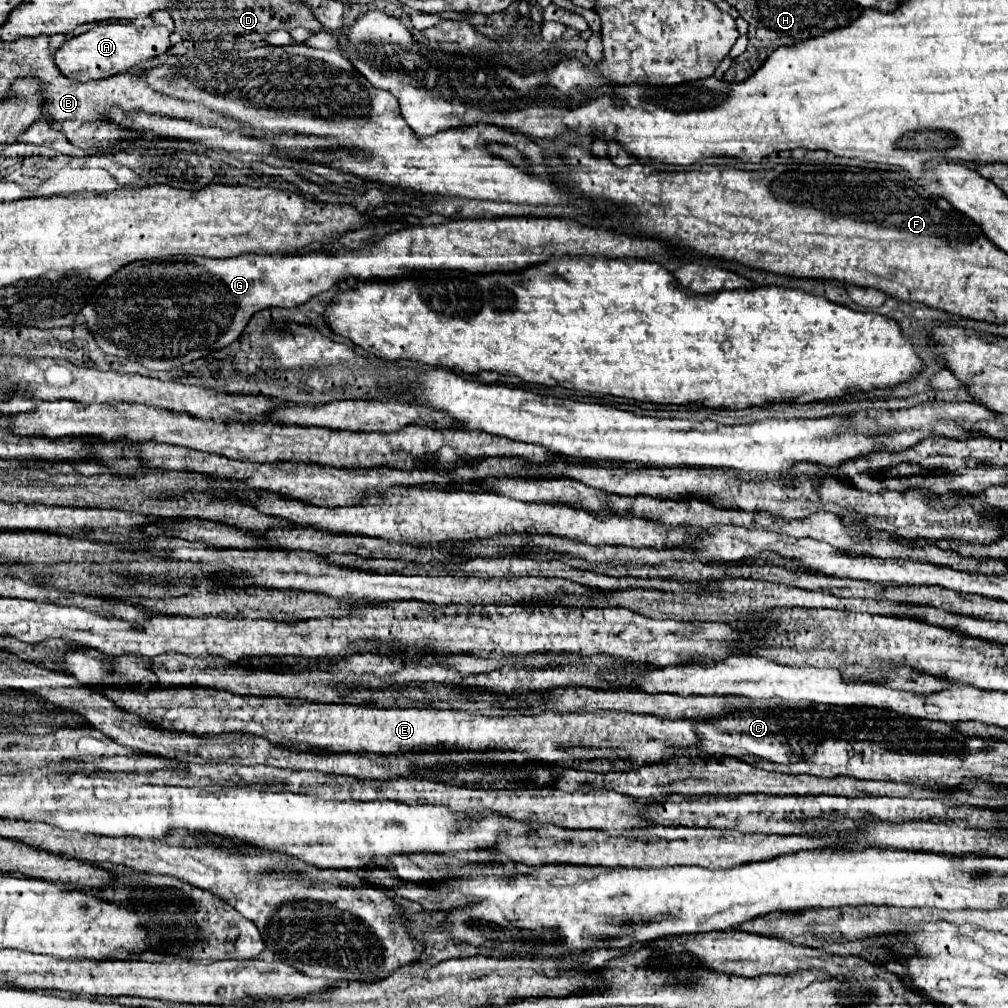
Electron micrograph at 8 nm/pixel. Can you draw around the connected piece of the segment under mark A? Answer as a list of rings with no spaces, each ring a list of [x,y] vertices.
[[[132,23],[96,25],[92,31],[64,41],[62,47],[54,53],[54,63],[64,77],[76,81],[106,79],[110,75],[118,75],[132,67],[138,67],[142,61],[166,53],[170,47],[168,35],[170,33],[166,27],[136,27]]]

